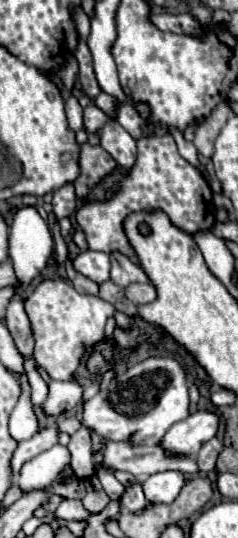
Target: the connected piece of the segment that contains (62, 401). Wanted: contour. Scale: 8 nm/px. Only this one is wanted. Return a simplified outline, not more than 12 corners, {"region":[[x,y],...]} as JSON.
{"region":[[37,370],[50,386],[44,412],[60,416],[82,400],[84,388],[74,381],[52,380]]}

